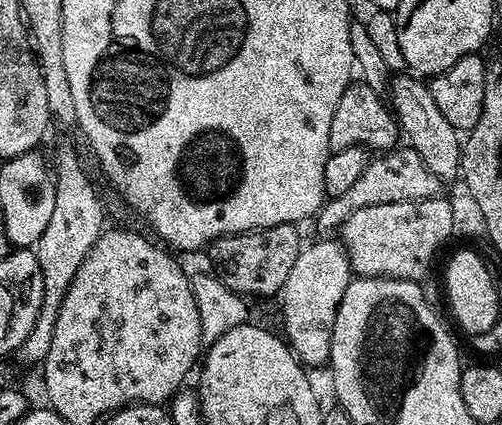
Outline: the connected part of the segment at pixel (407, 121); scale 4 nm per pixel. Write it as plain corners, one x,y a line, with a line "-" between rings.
404,75
393,76
390,81
390,108
401,134
406,141
408,137
407,144
414,151
418,151
418,155
422,155
422,163
426,163
426,167
430,167
430,171
434,171
434,175
438,175
442,183
457,180
460,177
461,134
454,127
450,127
442,111
438,111
434,95
430,95
427,84
419,76
400,76

